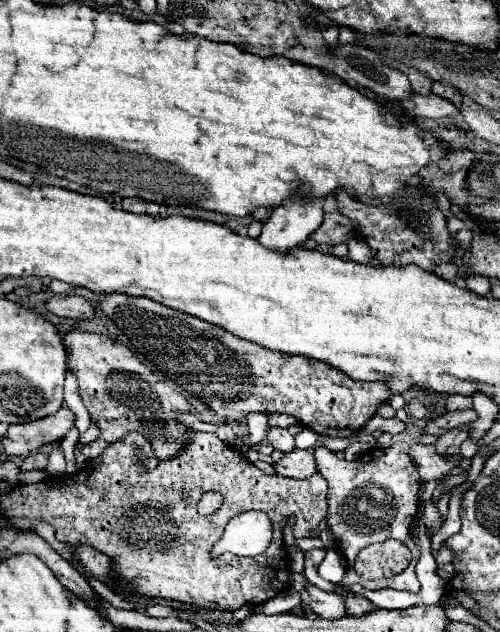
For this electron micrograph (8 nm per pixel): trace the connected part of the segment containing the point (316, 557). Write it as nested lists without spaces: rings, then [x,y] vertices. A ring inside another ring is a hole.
[[[325,549],[307,551],[307,553],[305,553],[305,571],[303,571],[303,575],[307,577],[309,583],[317,585],[319,589],[333,591],[333,593],[341,593],[341,589],[337,589],[337,585],[331,585],[331,583],[323,581],[323,579],[317,575],[317,567],[319,567],[319,563],[323,561],[323,557],[325,557]]]

